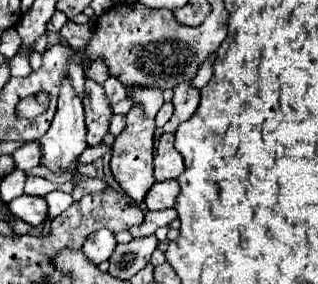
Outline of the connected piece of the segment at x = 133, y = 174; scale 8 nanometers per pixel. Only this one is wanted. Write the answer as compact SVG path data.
M142 88L138 92L128 92L128 96L134 100L134 106L126 114L126 128L116 136L110 170L120 184L120 188L136 202L142 204L146 192L154 186L154 174L152 174L152 158L154 158L154 116L164 104L162 90L158 88Z

